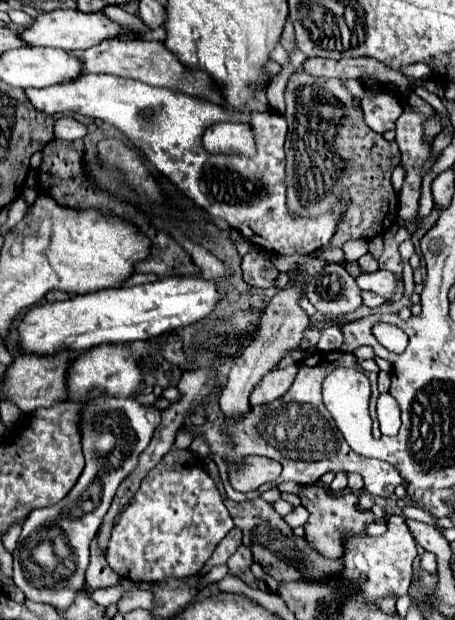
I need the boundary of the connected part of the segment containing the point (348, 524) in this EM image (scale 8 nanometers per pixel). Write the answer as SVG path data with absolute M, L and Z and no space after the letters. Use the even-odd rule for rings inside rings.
M311 484L303 486L297 496L301 498L301 504L309 510L309 520L305 524L305 540L309 542L309 546L313 546L327 558L339 558L345 552L345 538L365 534L365 526L369 522L375 522L375 514L371 510L363 510L359 506L359 496L353 492L333 496L323 486Z

